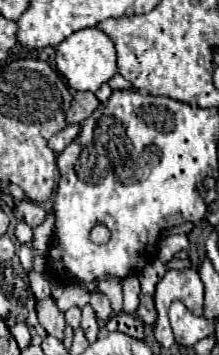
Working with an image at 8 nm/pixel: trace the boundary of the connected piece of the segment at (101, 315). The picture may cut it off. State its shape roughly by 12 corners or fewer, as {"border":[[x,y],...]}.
{"border":[[102,293],[90,297],[96,319],[106,321],[112,315],[110,301]]}

